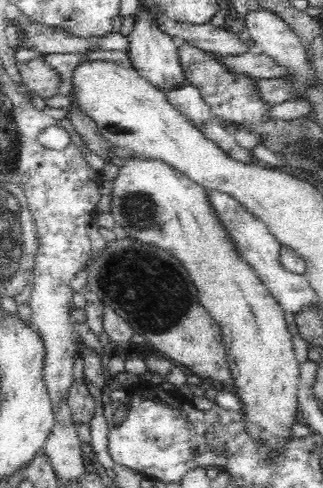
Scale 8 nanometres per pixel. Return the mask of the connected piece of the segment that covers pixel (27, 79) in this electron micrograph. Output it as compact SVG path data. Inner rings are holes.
M42 55L20 63L18 68L23 78L23 90L29 90L46 100L58 94L60 75Z

